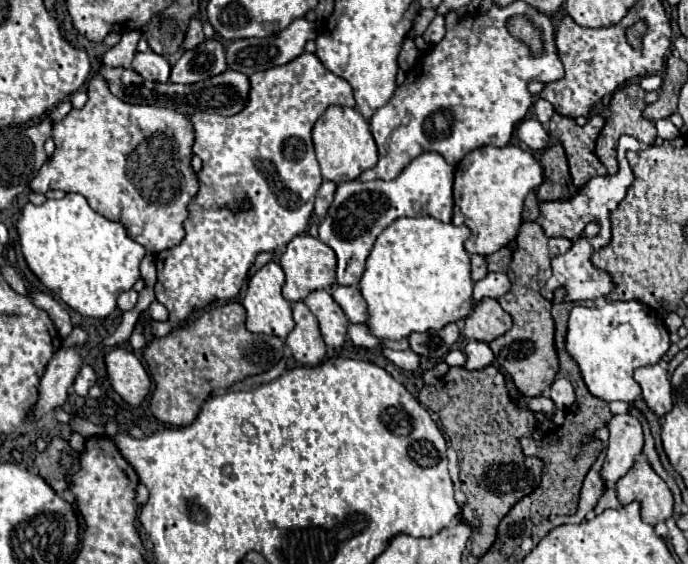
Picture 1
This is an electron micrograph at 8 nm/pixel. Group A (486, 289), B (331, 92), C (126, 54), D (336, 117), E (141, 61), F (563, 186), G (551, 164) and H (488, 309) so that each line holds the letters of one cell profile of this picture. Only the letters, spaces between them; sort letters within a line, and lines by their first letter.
A
B
C
D
E
F G
H

